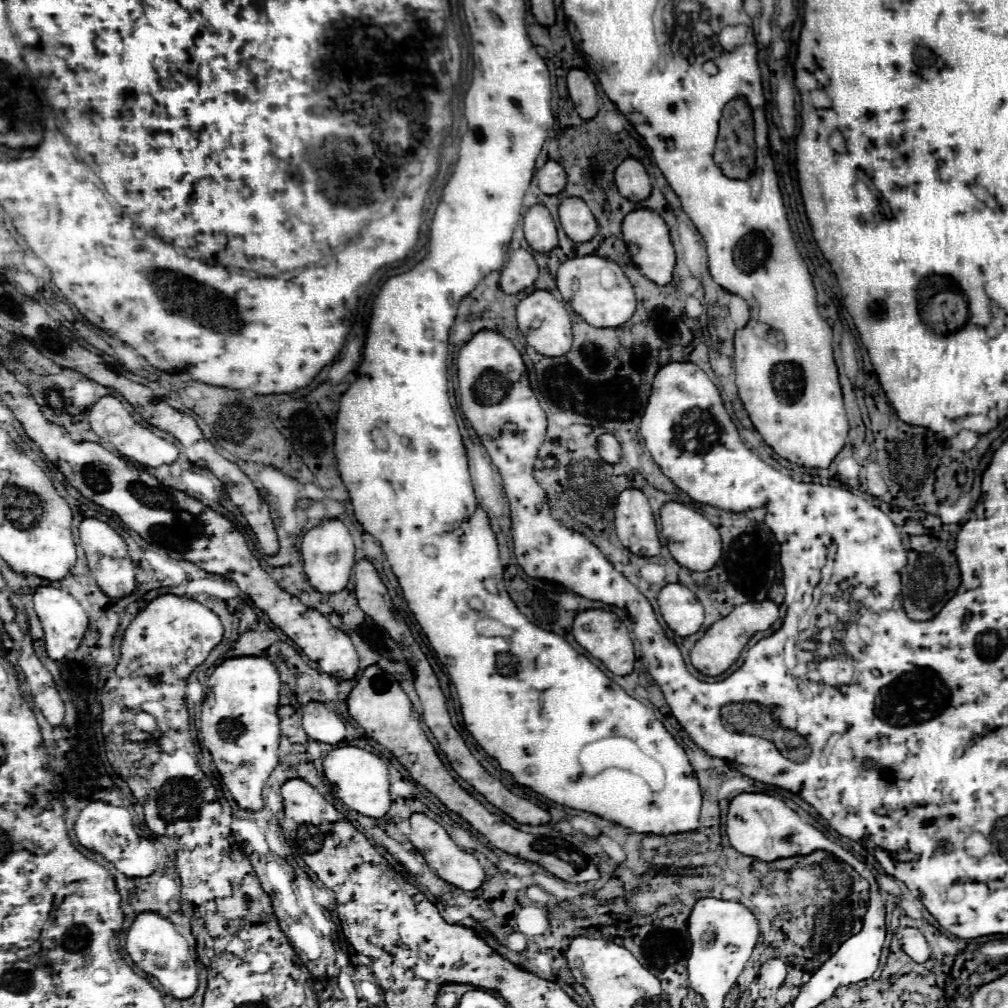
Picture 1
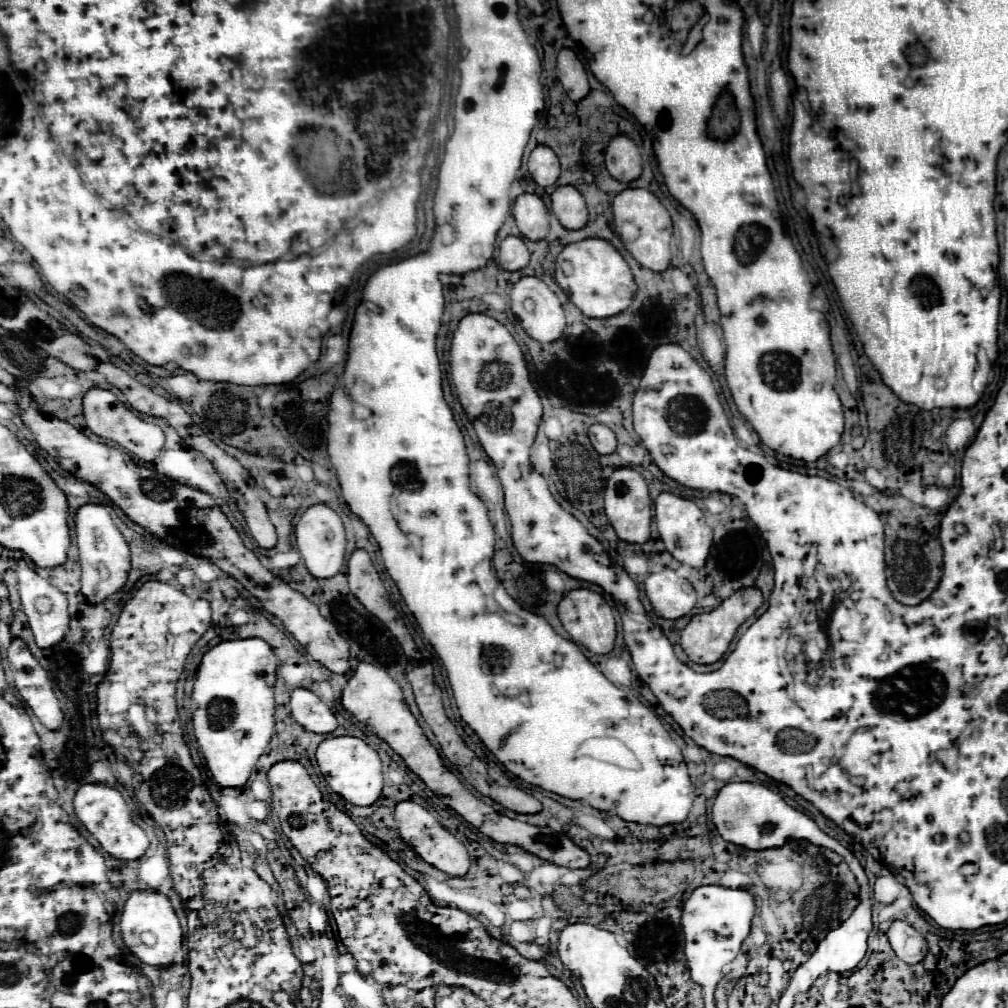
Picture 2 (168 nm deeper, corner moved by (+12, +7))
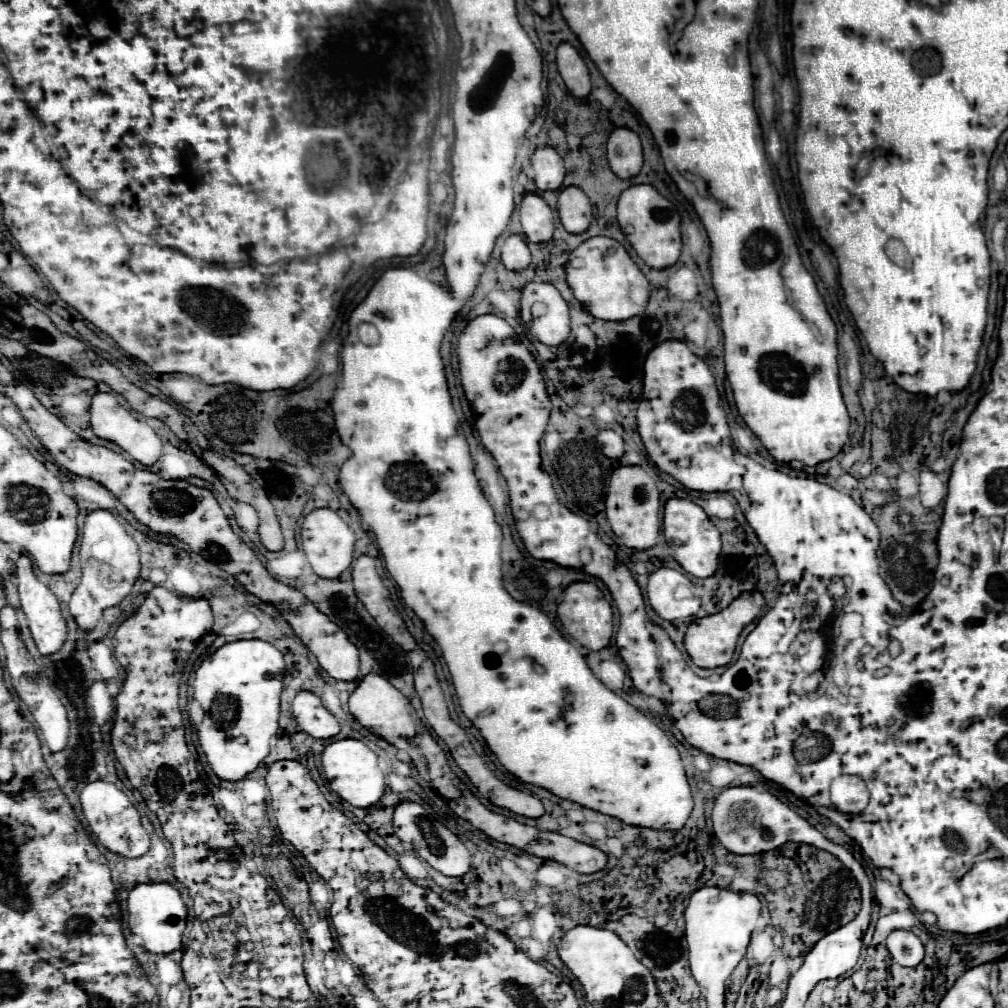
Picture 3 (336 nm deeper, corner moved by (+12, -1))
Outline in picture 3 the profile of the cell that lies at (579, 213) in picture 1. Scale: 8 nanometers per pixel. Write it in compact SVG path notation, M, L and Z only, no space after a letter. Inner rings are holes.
M569 186L561 190L557 210L559 210L561 224L571 234L581 234L591 226L593 220L591 202L577 186Z

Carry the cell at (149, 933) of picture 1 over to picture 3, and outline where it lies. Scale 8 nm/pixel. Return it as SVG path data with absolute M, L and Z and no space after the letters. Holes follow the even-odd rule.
M137 884L129 892L129 928L143 938L143 948L149 954L169 954L181 950L187 908L179 892L171 884Z

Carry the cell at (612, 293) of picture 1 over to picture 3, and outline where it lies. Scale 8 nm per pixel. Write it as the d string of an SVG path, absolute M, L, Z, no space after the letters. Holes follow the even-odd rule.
M595 236L585 240L579 248L575 248L565 264L567 284L575 296L583 304L583 308L599 318L599 320L627 320L645 310L651 286L625 248L605 236Z

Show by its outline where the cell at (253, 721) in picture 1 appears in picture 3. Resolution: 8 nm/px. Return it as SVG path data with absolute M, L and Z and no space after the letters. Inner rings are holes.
M235 640L225 646L221 646L215 654L205 658L201 666L195 672L193 680L193 696L203 706L205 718L199 726L199 742L201 748L209 760L211 770L221 780L243 780L247 774L251 774L259 762L269 754L271 738L279 730L279 694L281 694L281 682L285 674L285 662L283 654L265 640Z

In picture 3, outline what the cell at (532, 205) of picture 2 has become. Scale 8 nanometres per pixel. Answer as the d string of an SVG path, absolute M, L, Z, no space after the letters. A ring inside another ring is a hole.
M525 194L521 206L521 226L529 242L549 242L553 236L553 212L537 194Z

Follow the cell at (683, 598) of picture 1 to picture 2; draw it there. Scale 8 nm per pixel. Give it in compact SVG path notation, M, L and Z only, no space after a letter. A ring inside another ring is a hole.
M663 568L649 574L645 580L645 592L651 600L653 610L669 620L691 616L691 610L697 606L697 590L689 580L677 576L675 570Z

